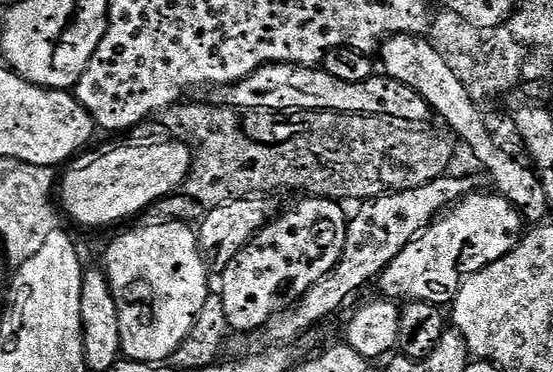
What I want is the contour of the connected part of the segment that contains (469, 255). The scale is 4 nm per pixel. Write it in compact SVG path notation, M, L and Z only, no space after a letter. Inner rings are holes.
M469 193L443 212L425 231L404 246L378 276L379 294L393 301L451 304L468 276L506 257L522 238L522 220L510 201L500 195Z

